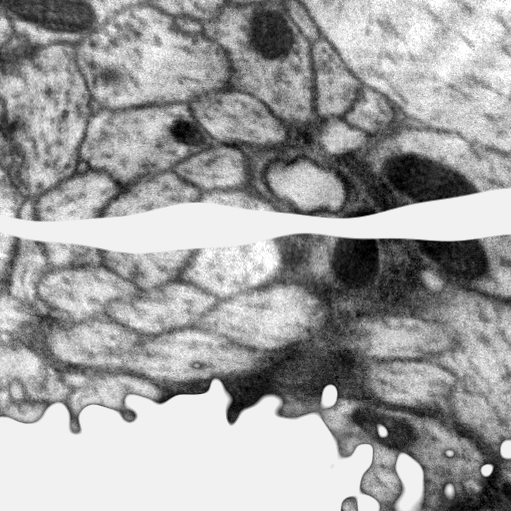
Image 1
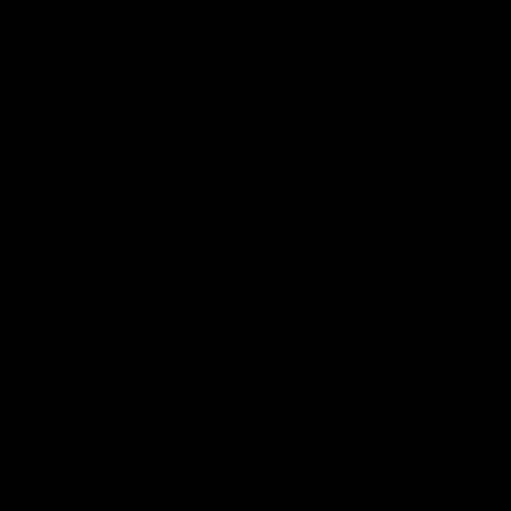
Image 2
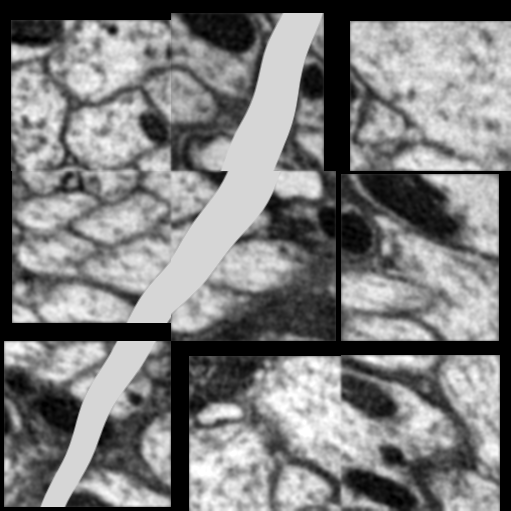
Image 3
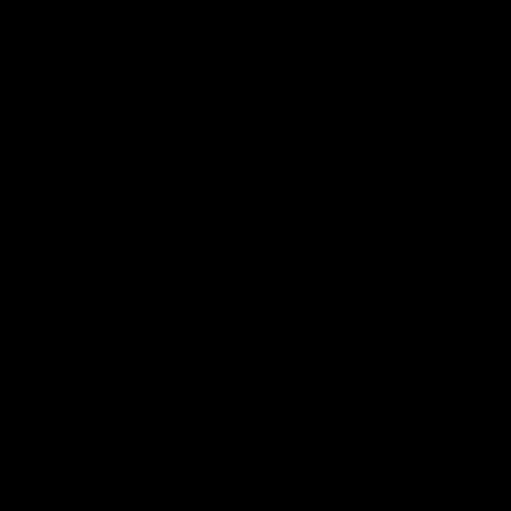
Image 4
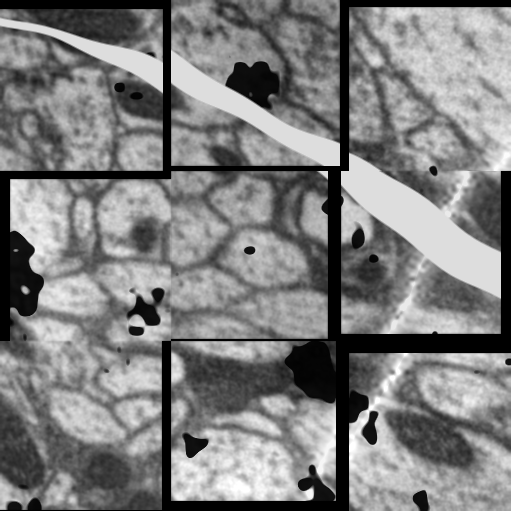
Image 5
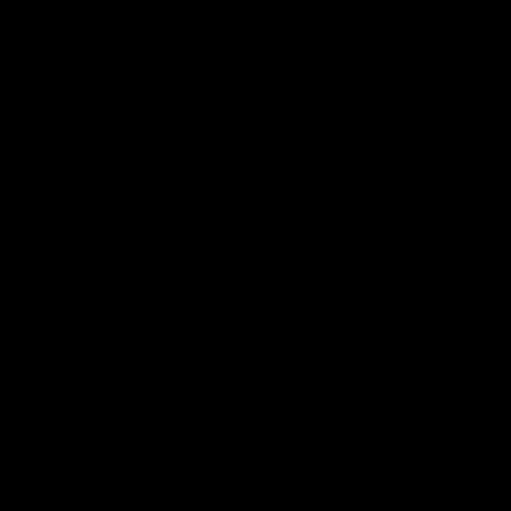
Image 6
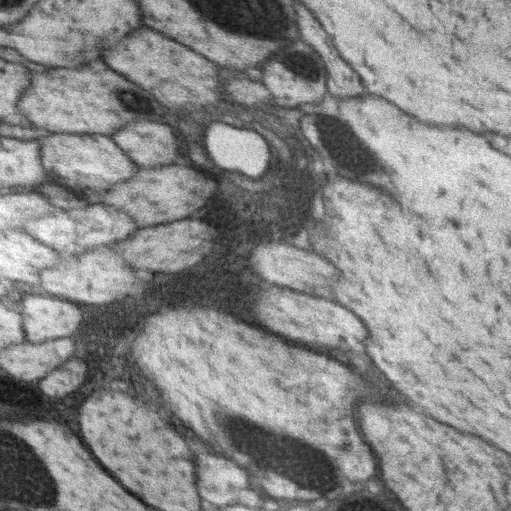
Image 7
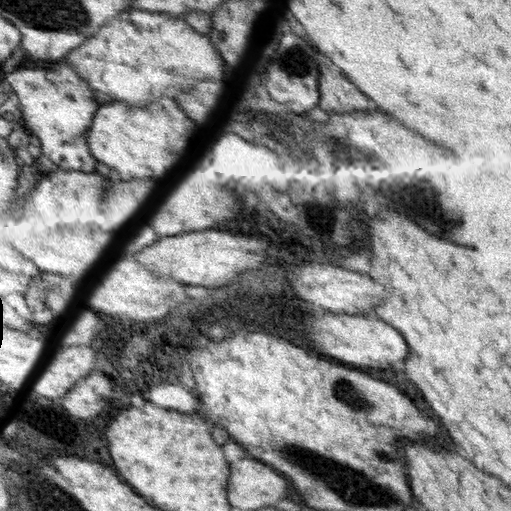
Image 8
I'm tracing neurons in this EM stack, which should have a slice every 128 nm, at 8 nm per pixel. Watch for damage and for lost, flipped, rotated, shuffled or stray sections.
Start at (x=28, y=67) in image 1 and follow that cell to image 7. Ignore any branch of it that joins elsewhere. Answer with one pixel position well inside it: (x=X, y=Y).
(x=0, y=83)

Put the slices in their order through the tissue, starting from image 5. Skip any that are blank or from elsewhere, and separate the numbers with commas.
5, 1, 3, 8, 7

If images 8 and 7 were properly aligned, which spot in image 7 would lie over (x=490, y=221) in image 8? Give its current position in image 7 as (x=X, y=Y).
(x=464, y=204)

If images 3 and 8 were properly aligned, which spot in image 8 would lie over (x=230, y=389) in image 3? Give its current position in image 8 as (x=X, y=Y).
(x=189, y=374)

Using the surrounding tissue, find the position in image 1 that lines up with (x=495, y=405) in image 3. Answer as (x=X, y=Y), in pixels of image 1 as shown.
(x=489, y=423)

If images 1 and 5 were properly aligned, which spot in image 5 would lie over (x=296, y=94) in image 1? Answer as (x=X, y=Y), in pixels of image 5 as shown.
(x=332, y=98)

